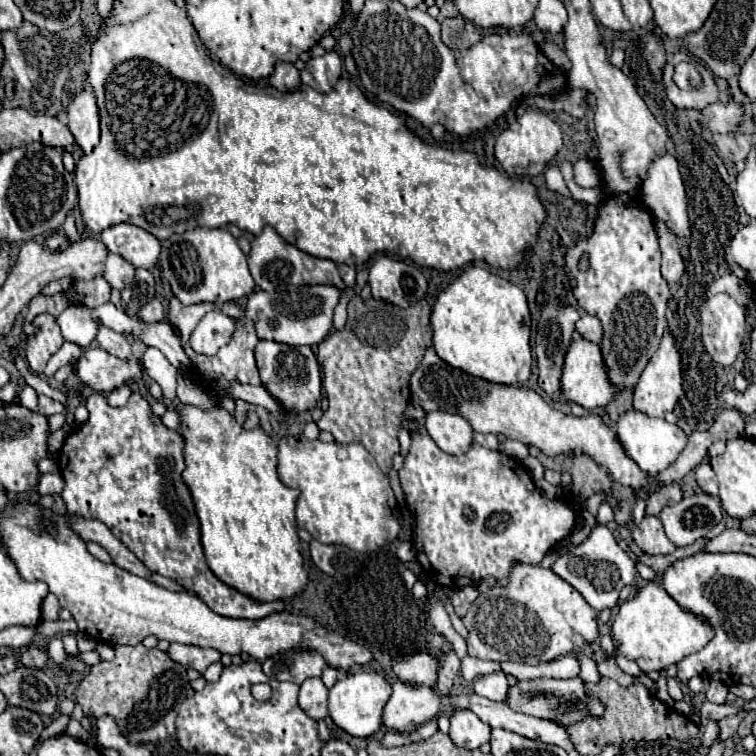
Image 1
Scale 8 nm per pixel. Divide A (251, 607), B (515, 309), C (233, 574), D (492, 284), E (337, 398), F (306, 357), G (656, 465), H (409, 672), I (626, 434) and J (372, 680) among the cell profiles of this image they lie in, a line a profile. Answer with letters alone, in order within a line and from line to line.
A
B D
C
E
F
G I
H
J

